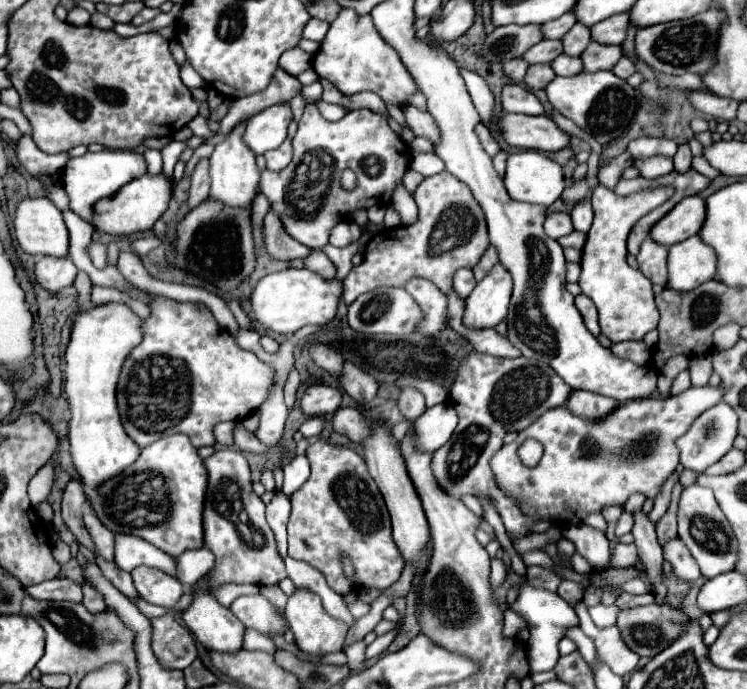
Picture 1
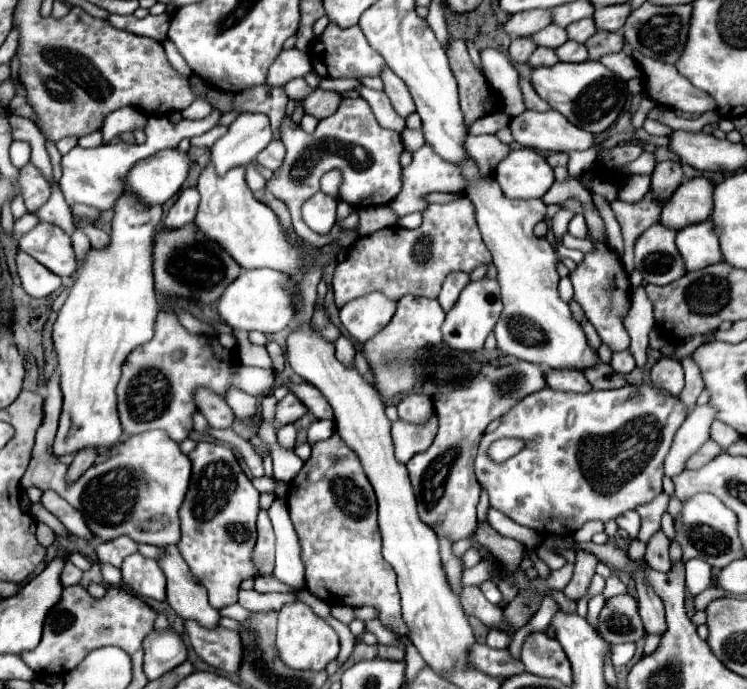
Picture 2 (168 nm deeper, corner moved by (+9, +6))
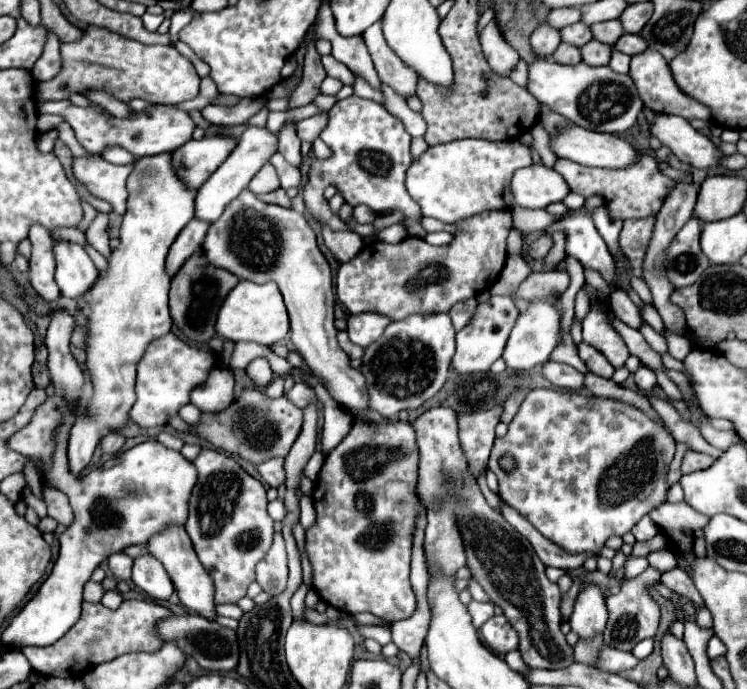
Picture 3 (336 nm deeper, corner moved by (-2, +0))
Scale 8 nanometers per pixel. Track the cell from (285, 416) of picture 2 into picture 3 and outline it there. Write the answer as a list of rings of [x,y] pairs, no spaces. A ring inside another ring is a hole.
[[[243,388],[239,398],[233,400],[227,410],[221,412],[203,412],[199,426],[193,426],[193,432],[199,438],[205,438],[215,448],[241,456],[255,466],[271,460],[271,458],[285,458],[299,436],[303,424],[303,410],[299,410],[293,402],[289,402],[285,396],[281,398],[269,398],[261,388]]]

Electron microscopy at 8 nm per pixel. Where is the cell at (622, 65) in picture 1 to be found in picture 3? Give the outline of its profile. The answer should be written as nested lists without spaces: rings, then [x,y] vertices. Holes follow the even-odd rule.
[[[613,50],[613,58],[611,58],[609,66],[611,66],[615,72],[619,72],[619,74],[627,74],[627,70],[629,70],[629,60],[631,60],[631,56],[627,56],[627,54],[619,52],[619,50]]]

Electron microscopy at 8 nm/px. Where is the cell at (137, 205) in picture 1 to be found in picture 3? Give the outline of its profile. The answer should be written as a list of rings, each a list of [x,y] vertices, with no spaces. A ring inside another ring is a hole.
[[[203,136],[201,140],[189,140],[187,144],[179,146],[173,152],[173,162],[181,178],[187,182],[187,186],[191,186],[191,190],[197,190],[227,160],[227,156],[233,152],[235,146],[237,146],[237,138],[233,136]]]

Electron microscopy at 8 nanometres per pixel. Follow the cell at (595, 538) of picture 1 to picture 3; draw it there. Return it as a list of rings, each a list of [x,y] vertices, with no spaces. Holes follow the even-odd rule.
[[[589,584],[575,602],[575,610],[569,618],[571,630],[583,638],[589,640],[595,634],[605,630],[605,622],[607,622],[607,608],[605,608],[605,598],[601,594],[601,590],[595,584]]]

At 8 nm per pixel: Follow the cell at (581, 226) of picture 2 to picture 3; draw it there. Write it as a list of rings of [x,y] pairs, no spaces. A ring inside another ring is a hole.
[[[593,196],[584,204],[585,210],[567,212],[553,224],[553,230],[565,232],[565,254],[581,262],[583,268],[597,270],[603,280],[615,288],[615,262],[607,250],[605,240],[593,224],[591,211],[603,204],[603,199]]]

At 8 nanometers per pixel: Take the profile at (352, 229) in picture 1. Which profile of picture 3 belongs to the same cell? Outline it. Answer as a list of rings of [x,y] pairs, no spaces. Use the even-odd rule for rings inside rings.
[[[355,206],[353,208],[353,218],[359,222],[359,224],[371,224],[375,220],[375,212],[367,206]]]

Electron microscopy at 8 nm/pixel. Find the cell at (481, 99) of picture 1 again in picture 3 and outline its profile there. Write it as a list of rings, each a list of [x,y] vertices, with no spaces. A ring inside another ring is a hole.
[[[453,140],[431,146],[419,160],[411,164],[407,170],[407,190],[421,206],[423,216],[455,224],[481,212],[509,210],[513,204],[513,194],[509,188],[511,176],[515,170],[531,164],[531,148],[523,146],[519,140]]]

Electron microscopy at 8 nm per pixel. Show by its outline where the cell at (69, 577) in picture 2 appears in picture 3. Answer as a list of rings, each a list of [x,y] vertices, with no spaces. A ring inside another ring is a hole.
[[[89,580],[89,582],[85,584],[83,600],[85,600],[85,602],[101,602],[103,594],[105,594],[103,586],[101,586],[101,584],[97,584],[97,582],[93,582],[93,580]]]

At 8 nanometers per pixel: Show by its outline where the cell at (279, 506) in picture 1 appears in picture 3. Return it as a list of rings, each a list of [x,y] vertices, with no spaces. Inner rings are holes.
[[[275,532],[275,540],[267,556],[257,564],[257,582],[269,596],[277,596],[287,584],[287,554],[281,532]]]

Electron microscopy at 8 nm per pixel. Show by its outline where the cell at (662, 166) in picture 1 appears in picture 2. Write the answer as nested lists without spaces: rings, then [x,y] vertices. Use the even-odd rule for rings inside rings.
[[[636,174],[636,176],[628,176],[622,186],[620,186],[620,198],[628,200],[628,202],[636,202],[640,200],[652,184],[652,176],[650,174]]]

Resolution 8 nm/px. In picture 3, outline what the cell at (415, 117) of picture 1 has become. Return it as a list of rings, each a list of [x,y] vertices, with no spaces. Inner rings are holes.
[[[381,20],[367,28],[363,38],[381,82],[395,88],[405,98],[413,96],[417,86],[417,74],[409,66],[405,66],[405,62],[387,46],[381,30]]]

